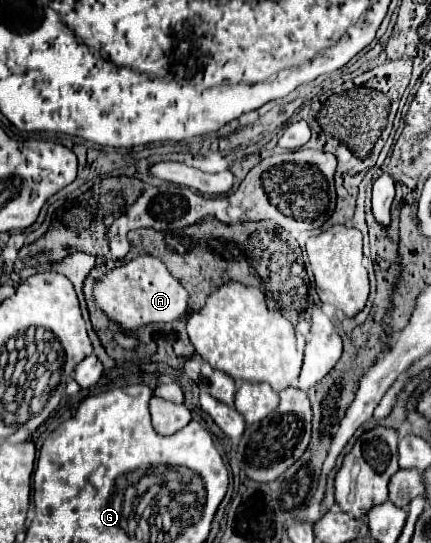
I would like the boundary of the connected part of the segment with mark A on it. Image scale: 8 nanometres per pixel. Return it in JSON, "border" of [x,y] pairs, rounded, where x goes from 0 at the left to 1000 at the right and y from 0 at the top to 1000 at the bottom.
{"border":[[[325,470],[278,492],[265,492],[223,517],[218,558],[274,602],[274,610],[306,617],[348,595],[399,595],[422,587],[436,576],[436,536],[394,506],[371,477]]]}

